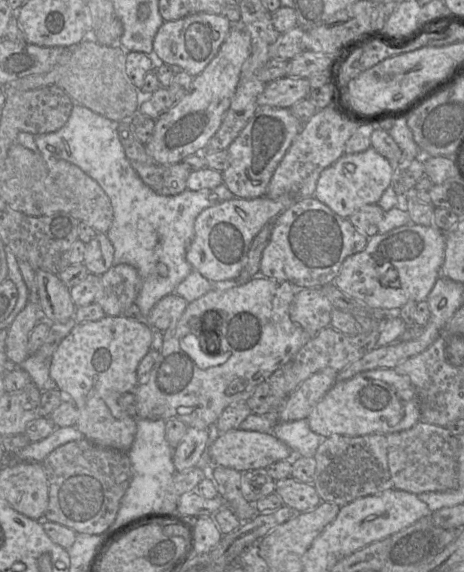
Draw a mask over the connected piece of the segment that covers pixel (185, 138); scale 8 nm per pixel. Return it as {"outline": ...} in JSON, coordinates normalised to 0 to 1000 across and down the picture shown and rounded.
{"outline":[[[502,42],[502,47],[476,79],[470,93],[444,119],[416,136],[403,163],[362,192],[351,196],[336,210],[328,241],[315,250],[317,269],[345,287],[377,287],[420,267],[438,267],[453,241],[472,226],[481,205],[496,185],[500,170],[515,143],[524,110],[541,91],[541,65],[519,42]]]}

